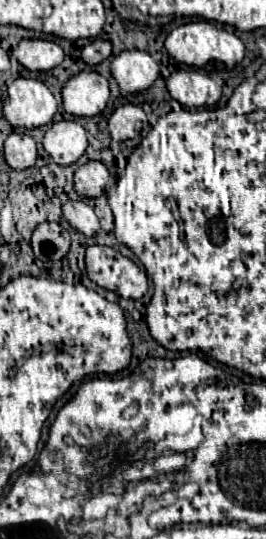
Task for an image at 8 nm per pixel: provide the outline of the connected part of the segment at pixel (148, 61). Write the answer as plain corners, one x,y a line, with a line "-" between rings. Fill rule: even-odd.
124,50
112,60
112,76
126,92
150,88
159,74
159,65
148,52

